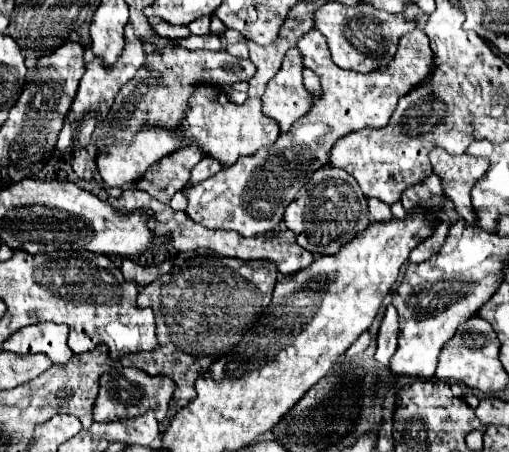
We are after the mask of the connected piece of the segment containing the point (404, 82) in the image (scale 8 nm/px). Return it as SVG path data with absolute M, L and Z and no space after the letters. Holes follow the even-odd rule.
M311 29L299 39L297 49L301 51L303 65L319 77L321 93L309 93L309 113L297 119L287 133L281 133L271 147L259 149L259 153L251 157L239 157L235 165L223 167L219 173L215 173L215 177L209 177L195 185L187 185L187 189L183 187L183 193L189 203L185 213L195 223L209 229L233 229L243 237L273 231L283 221L283 209L311 179L311 173L327 163L327 153L331 151L331 145L345 133L359 131L363 127L385 127L399 97L409 93L415 85L419 85L419 81L427 79L429 69L433 65L429 37L421 29L413 29L401 37L399 49L393 61L387 65L387 71L377 69L371 73L357 73L337 67L331 61L325 37L315 29ZM261 189L271 189L273 193L269 199L277 211L271 217L255 215L255 199L261 199Z

